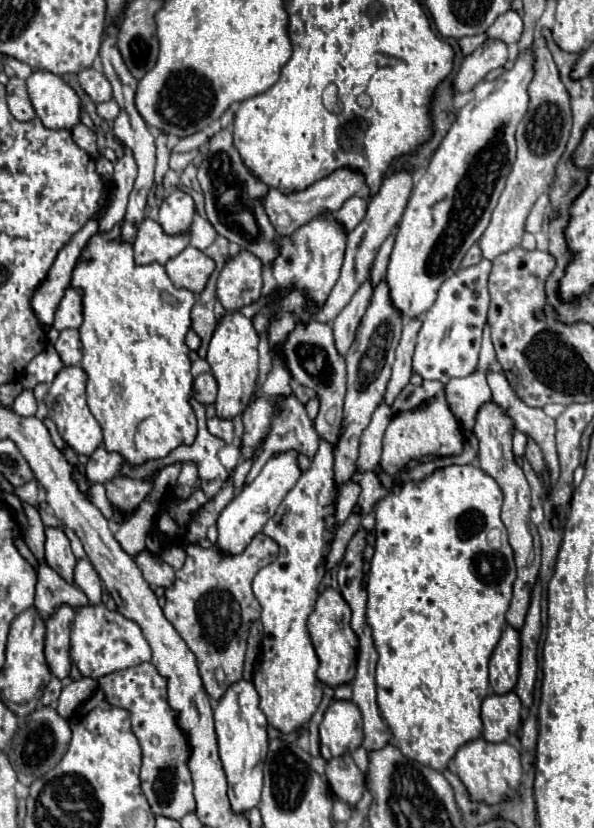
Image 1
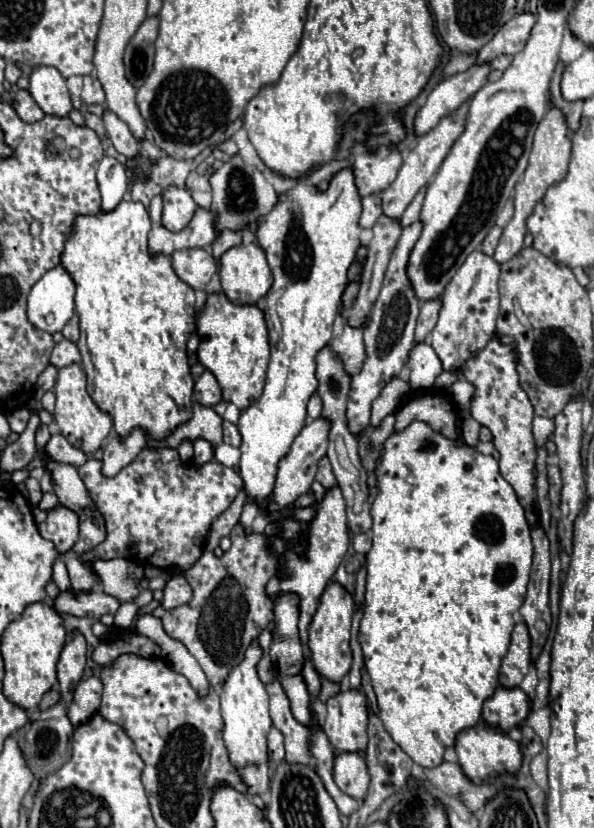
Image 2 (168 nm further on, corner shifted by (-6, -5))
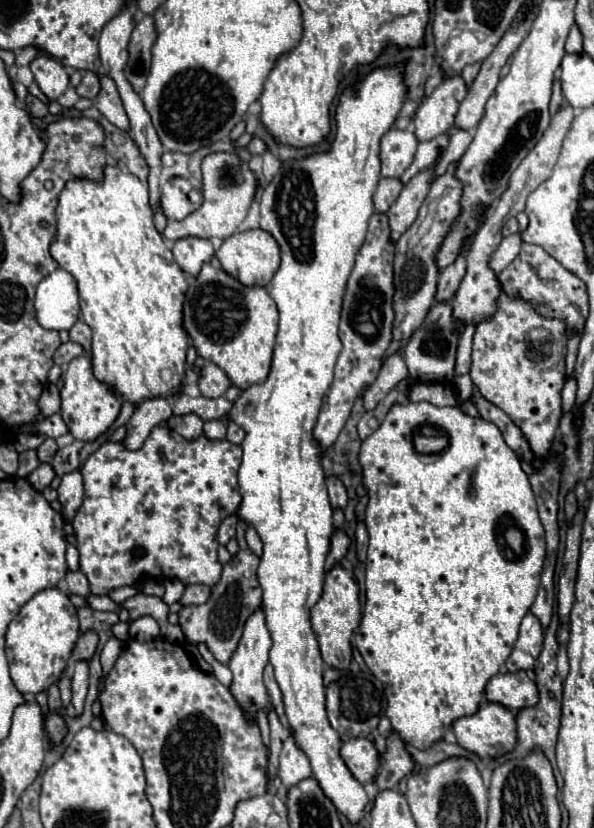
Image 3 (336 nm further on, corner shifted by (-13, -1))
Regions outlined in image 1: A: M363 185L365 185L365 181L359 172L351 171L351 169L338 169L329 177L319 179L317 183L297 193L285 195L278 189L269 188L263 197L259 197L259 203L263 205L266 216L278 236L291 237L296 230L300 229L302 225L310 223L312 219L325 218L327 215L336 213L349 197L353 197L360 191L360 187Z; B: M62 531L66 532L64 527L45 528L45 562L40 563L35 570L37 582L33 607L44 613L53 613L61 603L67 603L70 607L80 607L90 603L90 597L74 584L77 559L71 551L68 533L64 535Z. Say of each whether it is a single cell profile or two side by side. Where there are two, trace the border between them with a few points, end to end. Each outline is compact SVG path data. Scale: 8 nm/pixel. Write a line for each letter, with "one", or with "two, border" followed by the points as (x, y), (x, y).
A: one
B: two, border (45, 562), (67, 582), (74, 585)

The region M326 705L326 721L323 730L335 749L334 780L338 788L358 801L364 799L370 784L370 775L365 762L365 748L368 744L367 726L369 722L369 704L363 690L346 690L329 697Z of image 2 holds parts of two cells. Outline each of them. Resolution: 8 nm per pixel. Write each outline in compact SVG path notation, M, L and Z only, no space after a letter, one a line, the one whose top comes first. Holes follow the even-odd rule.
M346 690L329 697L323 730L336 752L365 753L369 704L363 690Z
M336 752L333 773L342 792L358 801L364 799L371 778L363 753Z

